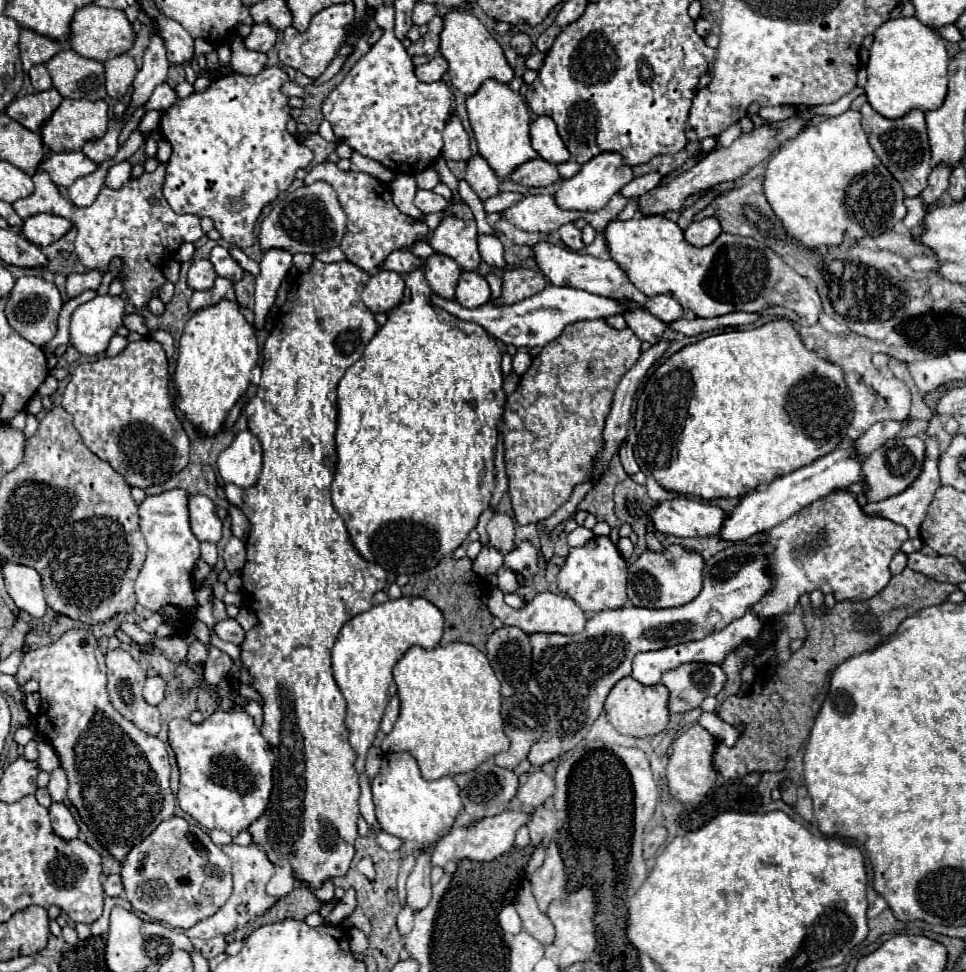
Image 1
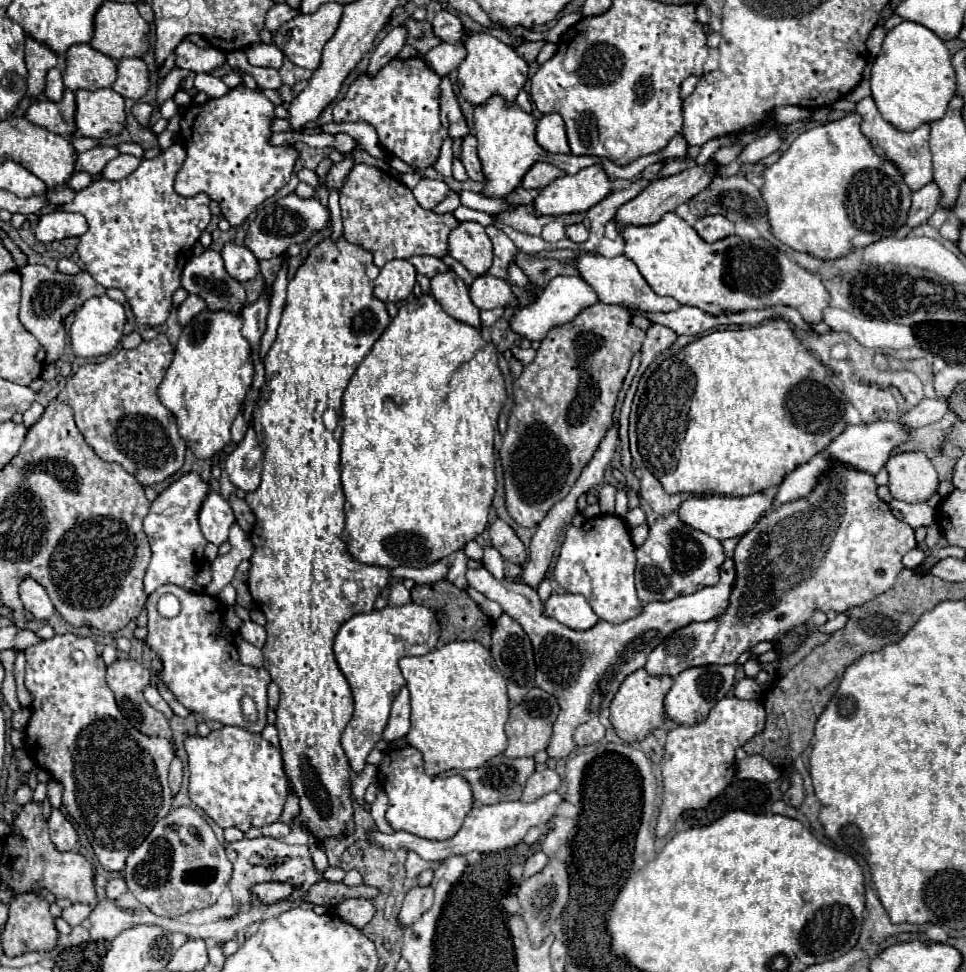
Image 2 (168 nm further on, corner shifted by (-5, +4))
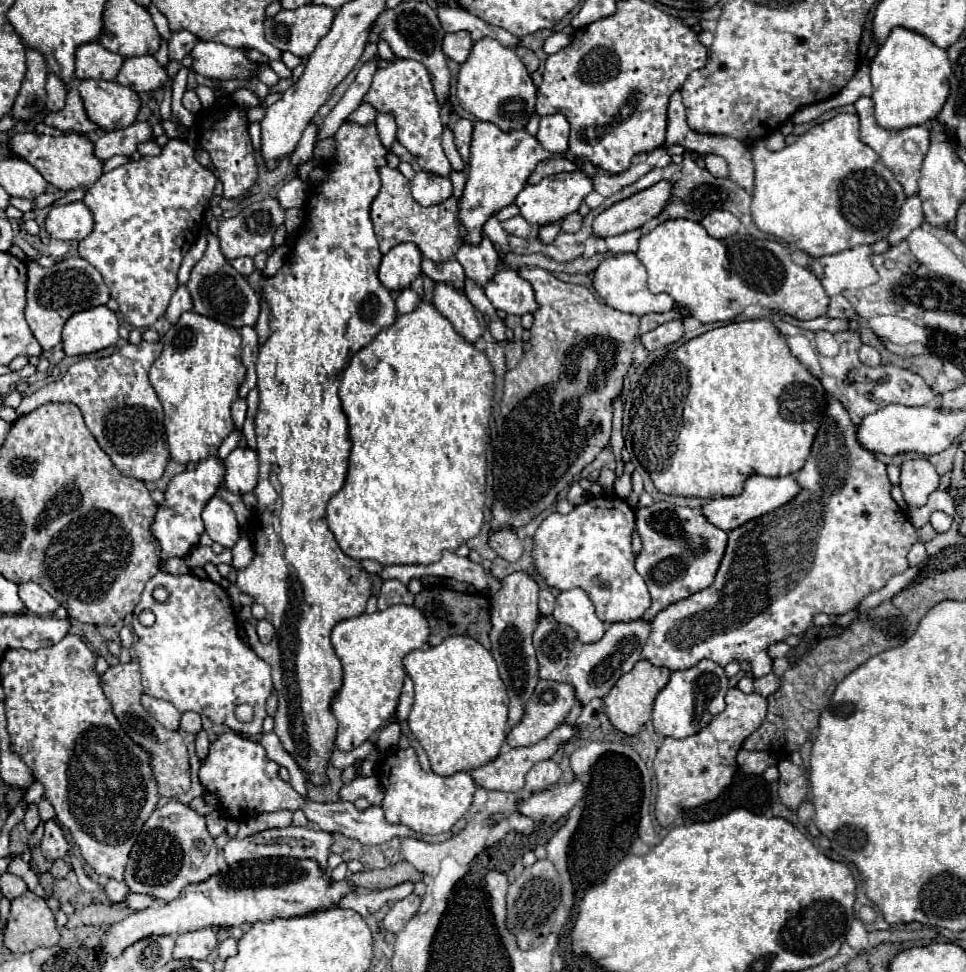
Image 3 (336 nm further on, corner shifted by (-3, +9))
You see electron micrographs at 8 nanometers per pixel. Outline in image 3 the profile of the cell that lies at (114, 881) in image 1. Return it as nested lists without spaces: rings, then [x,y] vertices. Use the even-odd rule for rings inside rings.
[[[109,879],[109,883],[105,885],[105,893],[107,893],[107,899],[111,903],[119,903],[125,899],[125,895],[129,893],[129,887],[123,883],[123,881],[115,881],[115,879]]]

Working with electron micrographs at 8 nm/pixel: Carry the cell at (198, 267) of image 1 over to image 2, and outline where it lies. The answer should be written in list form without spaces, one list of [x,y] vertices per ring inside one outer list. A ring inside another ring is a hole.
[[[205,250],[187,262],[181,286],[191,294],[201,296],[211,312],[225,310],[229,314],[239,314],[245,306],[243,284],[225,272],[221,254],[215,250]]]

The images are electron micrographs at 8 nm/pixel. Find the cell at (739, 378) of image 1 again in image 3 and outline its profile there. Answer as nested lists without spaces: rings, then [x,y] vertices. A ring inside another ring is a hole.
[[[753,319],[753,321],[743,321],[743,323],[729,323],[717,329],[711,329],[685,345],[681,345],[675,351],[669,351],[667,357],[659,363],[651,363],[647,371],[643,371],[637,377],[635,389],[633,389],[633,407],[631,407],[631,425],[629,433],[633,435],[633,451],[643,465],[643,469],[649,471],[655,487],[661,493],[667,495],[683,495],[683,497],[725,497],[725,495],[741,495],[743,483],[751,475],[765,475],[765,477],[783,477],[799,471],[805,465],[805,459],[811,453],[811,445],[815,439],[815,433],[819,431],[821,417],[825,413],[827,405],[827,393],[823,397],[823,385],[821,381],[795,357],[791,355],[785,337],[779,333],[773,321],[769,319]]]

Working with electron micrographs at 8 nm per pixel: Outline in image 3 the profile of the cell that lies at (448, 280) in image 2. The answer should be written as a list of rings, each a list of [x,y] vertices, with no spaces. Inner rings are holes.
[[[449,283],[435,285],[433,305],[453,323],[455,331],[471,343],[475,343],[487,329],[483,313],[471,305],[471,301],[461,289]]]

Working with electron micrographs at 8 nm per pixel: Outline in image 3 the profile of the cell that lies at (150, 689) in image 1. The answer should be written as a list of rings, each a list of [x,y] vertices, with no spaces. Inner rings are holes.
[[[143,695],[141,697],[141,703],[143,707],[147,707],[147,711],[159,719],[159,723],[163,723],[165,727],[171,727],[171,729],[177,729],[179,727],[179,719],[181,719],[181,713],[167,701],[163,699],[155,699],[151,695]]]

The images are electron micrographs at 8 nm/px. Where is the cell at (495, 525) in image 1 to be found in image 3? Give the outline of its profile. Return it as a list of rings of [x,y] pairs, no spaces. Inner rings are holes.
[[[509,527],[499,529],[499,531],[491,531],[489,533],[489,547],[505,561],[519,561],[523,555],[523,543],[519,541],[517,533]]]

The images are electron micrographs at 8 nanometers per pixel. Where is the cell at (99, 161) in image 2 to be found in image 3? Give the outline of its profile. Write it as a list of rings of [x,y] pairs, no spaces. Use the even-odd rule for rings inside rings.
[[[133,123],[119,131],[107,131],[95,143],[95,157],[101,161],[111,159],[113,155],[131,155],[137,151],[137,143],[151,139],[149,123]]]

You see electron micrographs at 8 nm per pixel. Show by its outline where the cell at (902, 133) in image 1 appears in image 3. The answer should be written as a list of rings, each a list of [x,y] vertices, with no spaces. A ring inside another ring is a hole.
[[[859,97],[855,101],[855,109],[857,109],[857,115],[861,119],[861,141],[865,145],[869,145],[881,157],[881,161],[893,171],[895,179],[903,185],[905,195],[915,195],[919,191],[917,189],[919,171],[921,171],[923,159],[927,155],[927,149],[929,149],[929,131],[927,131],[927,127],[913,125],[913,127],[905,127],[905,129],[899,129],[899,131],[889,131],[889,129],[879,127],[877,121],[875,121],[875,111],[873,111],[871,97]]]

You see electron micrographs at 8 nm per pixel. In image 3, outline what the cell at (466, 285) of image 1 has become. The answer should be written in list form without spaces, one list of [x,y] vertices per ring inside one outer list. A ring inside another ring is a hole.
[[[511,269],[497,271],[497,275],[487,281],[483,289],[495,309],[501,309],[509,315],[535,313],[535,309],[539,307],[531,285]]]

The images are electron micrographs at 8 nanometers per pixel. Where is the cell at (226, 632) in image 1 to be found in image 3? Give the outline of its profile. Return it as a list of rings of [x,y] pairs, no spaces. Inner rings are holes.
[[[267,619],[257,621],[257,635],[259,635],[261,643],[269,643],[273,637],[273,625]]]

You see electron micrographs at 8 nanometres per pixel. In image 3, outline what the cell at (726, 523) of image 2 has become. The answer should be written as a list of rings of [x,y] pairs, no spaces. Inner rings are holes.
[[[751,475],[747,481],[745,481],[745,489],[739,497],[715,497],[715,499],[709,499],[701,511],[703,515],[707,517],[709,523],[713,523],[715,527],[723,529],[723,531],[733,531],[737,527],[741,527],[743,523],[755,519],[755,517],[761,517],[785,503],[789,503],[795,495],[799,493],[799,485],[793,477],[763,477],[763,475]]]

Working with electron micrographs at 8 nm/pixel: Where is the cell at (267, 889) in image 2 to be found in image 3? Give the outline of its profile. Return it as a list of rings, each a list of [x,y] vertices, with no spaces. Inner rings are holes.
[[[255,859],[229,867],[227,873],[213,875],[207,883],[187,885],[181,895],[165,905],[149,907],[145,911],[131,913],[119,923],[107,929],[107,937],[101,949],[107,955],[121,955],[125,947],[149,937],[149,935],[175,935],[197,931],[205,927],[233,927],[255,921],[271,921],[275,917],[295,917],[311,911],[337,905],[343,895],[355,891],[349,881],[329,885],[319,865],[311,859]]]

